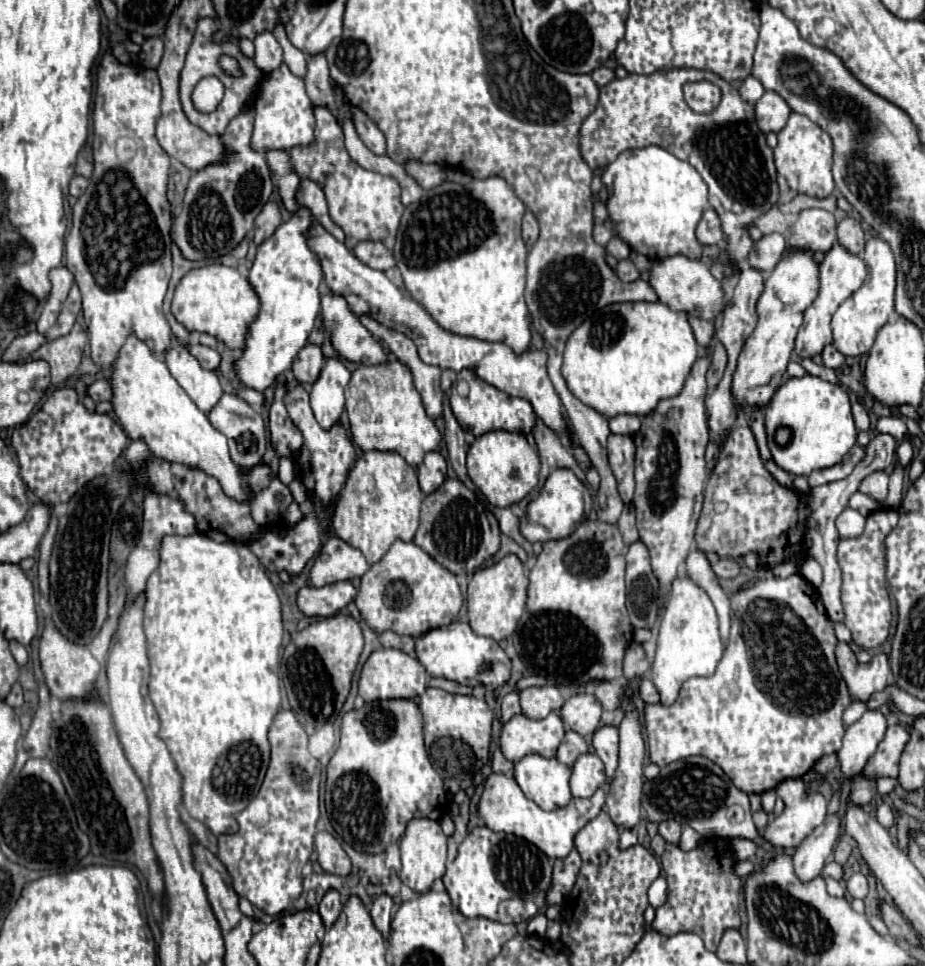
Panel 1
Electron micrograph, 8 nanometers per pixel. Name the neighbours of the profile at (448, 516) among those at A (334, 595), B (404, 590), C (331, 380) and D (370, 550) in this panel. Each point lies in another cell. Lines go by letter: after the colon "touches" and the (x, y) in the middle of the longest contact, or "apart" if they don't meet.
A: apart
B: touches (434, 559)
C: apart
D: touches (418, 517)

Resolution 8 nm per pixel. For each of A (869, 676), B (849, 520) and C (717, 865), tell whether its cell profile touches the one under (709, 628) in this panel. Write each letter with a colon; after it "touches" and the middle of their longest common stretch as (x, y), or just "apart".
A: apart
B: apart
C: apart

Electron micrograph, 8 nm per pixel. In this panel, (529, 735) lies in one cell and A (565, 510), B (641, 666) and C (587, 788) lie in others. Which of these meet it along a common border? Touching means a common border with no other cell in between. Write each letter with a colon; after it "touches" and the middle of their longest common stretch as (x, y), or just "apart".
A: apart
B: apart
C: apart

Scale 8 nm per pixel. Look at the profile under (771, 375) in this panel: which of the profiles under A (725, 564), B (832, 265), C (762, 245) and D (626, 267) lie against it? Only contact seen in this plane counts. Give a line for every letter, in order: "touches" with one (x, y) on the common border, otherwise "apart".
A: apart
B: touches (805, 309)
C: touches (777, 262)
D: apart

